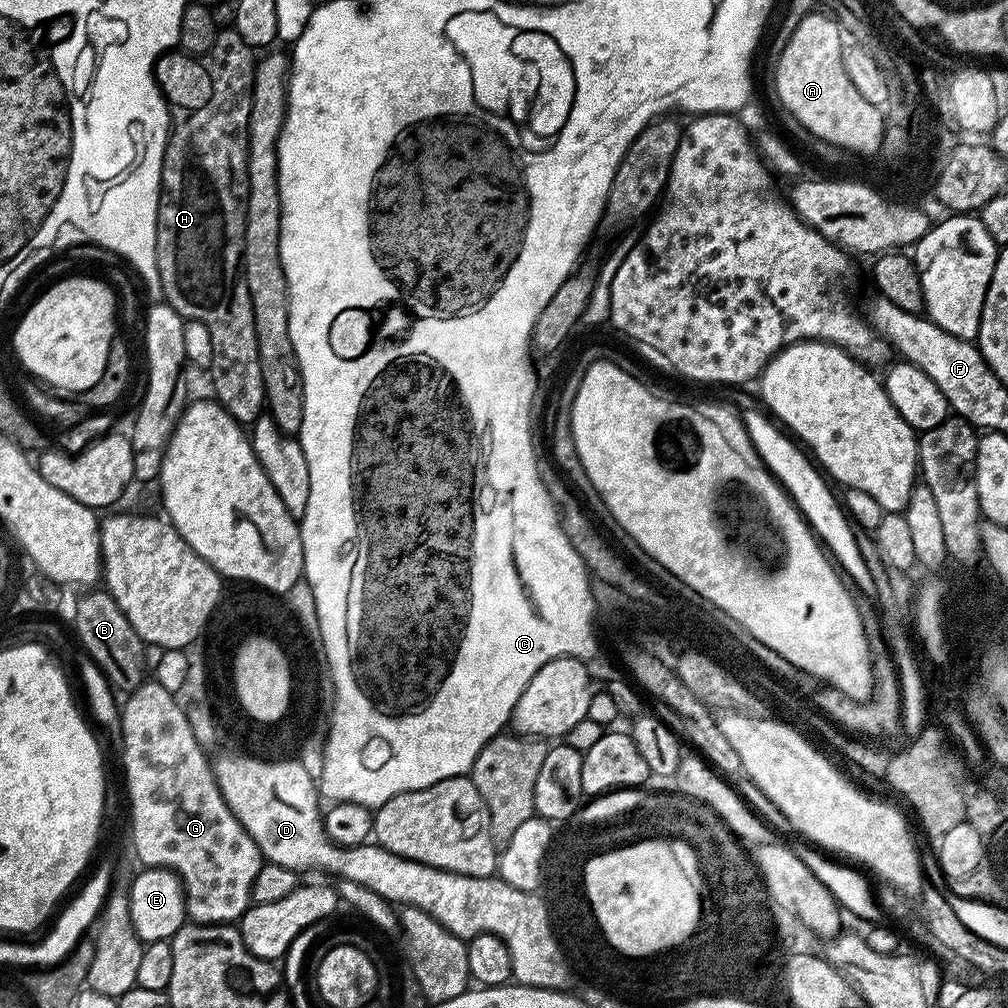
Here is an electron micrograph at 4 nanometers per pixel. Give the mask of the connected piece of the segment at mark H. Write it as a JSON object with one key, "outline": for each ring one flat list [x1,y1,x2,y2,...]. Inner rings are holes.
{"outline":[[235,30,217,31,214,38,214,46,210,46,208,52,204,52,201,56,190,56,183,50,169,50,164,53,156,62,154,69,156,73,156,85,160,87,164,94,164,99,168,101,168,119,170,127,168,129,168,145,164,151,164,161,162,162,162,178,160,179,160,209,158,210,158,218,156,219,156,261,158,262,158,274,160,275,160,288,164,292,163,299,171,304,173,310,178,315,188,320,197,320,202,322,202,326,206,326,206,330,210,330,210,343,214,345,214,358,212,359,211,373,214,380,214,390,216,391,215,401,223,406,232,417,236,419,237,424,241,426,251,426,265,411,264,403,264,383,262,382,262,362,258,358,258,334,254,330,254,310,250,302,250,294,248,287,242,275,242,261,244,259,244,227,246,226,246,206,248,205,248,123,250,122,250,106,252,105,252,83,254,82,254,74,256,73,257,53,246,42,242,42,242,34,238,34]]}

